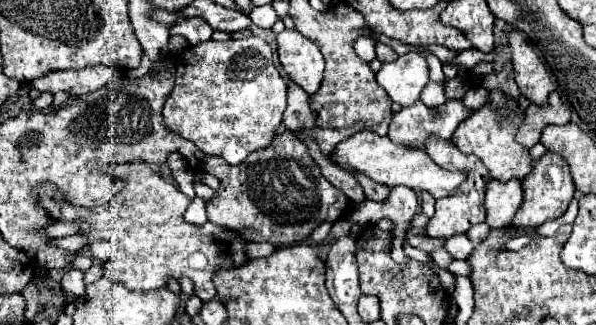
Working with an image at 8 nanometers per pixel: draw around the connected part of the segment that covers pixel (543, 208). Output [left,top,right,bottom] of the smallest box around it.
[511,151,575,229]

